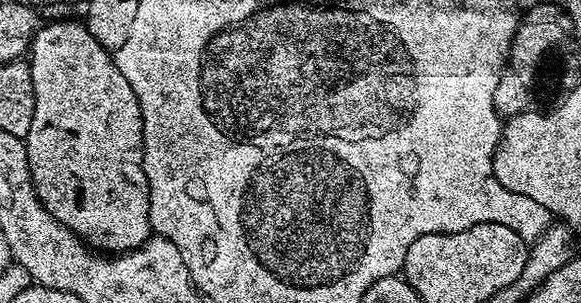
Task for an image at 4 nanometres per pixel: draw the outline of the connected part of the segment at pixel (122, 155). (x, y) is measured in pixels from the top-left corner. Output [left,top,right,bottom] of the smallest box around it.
[24,21,152,254]

